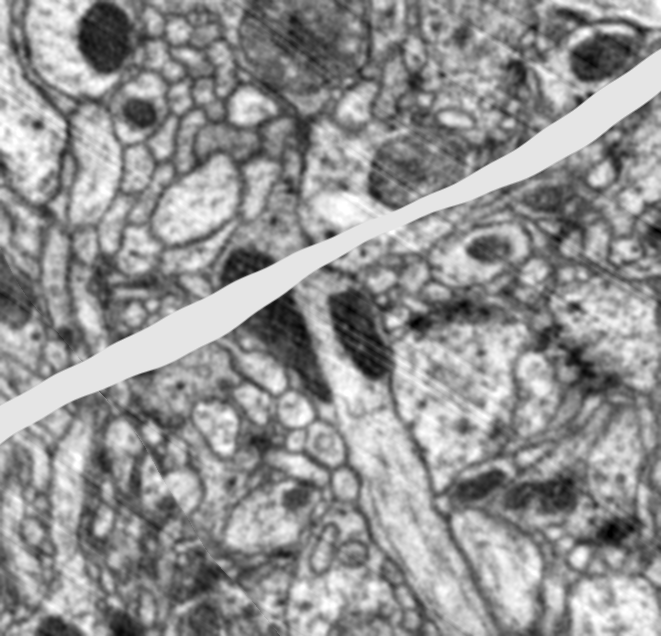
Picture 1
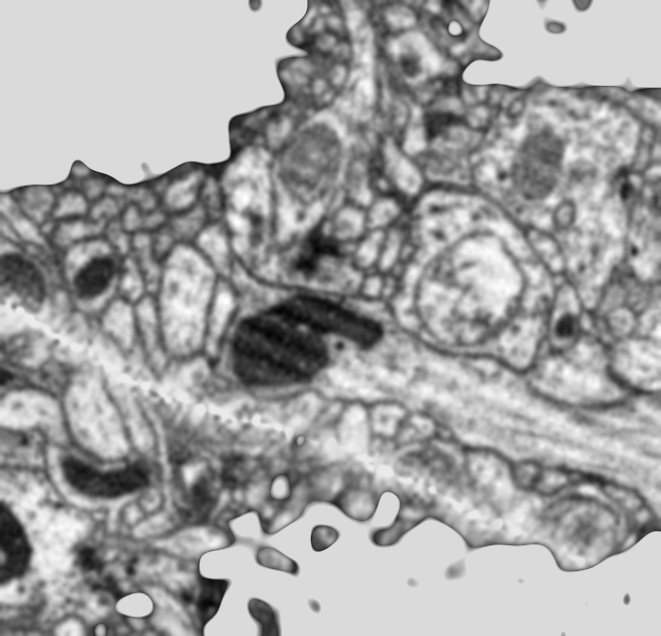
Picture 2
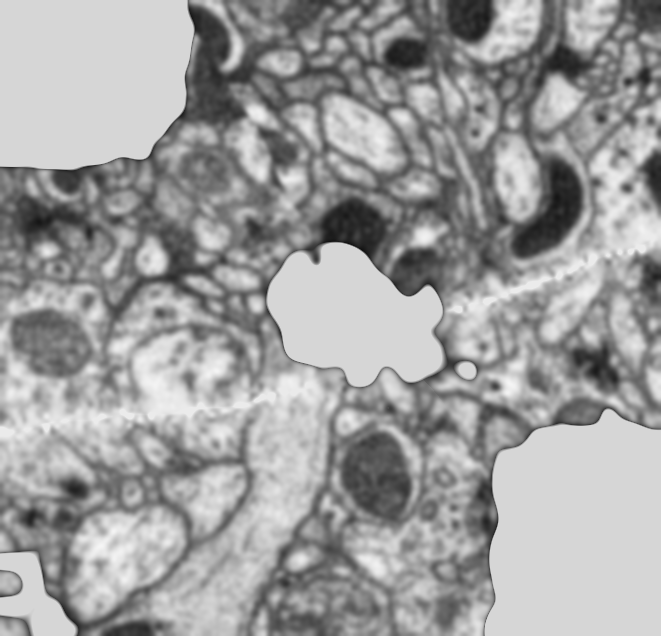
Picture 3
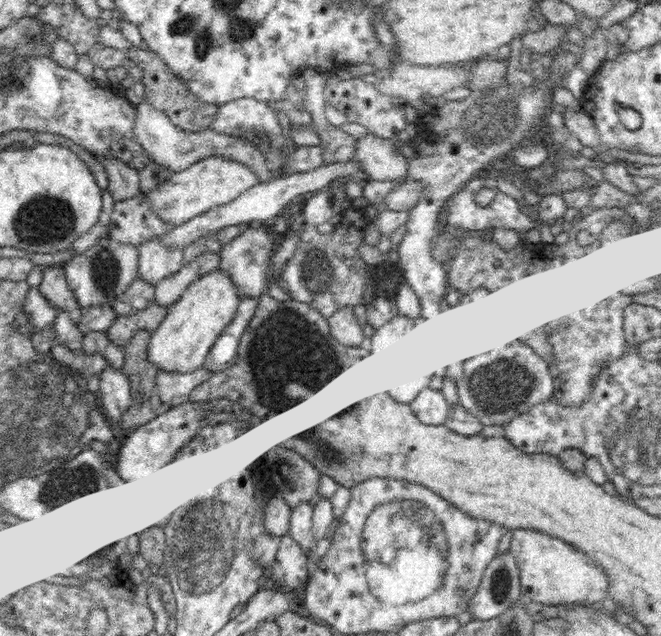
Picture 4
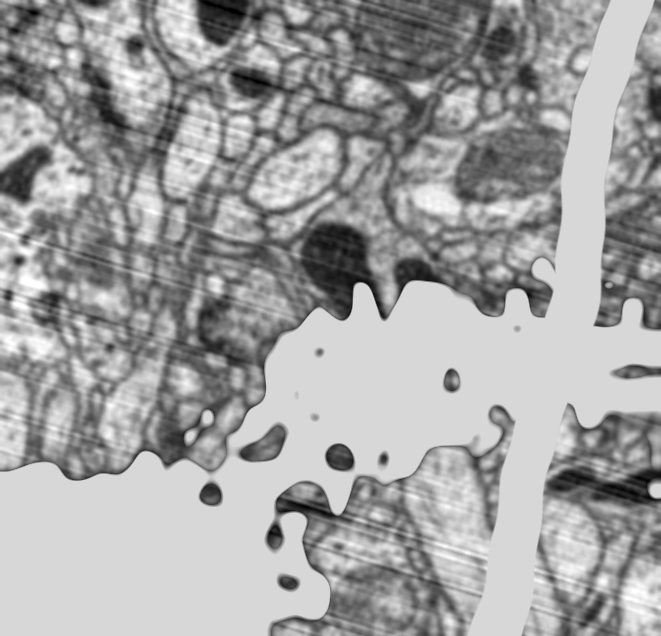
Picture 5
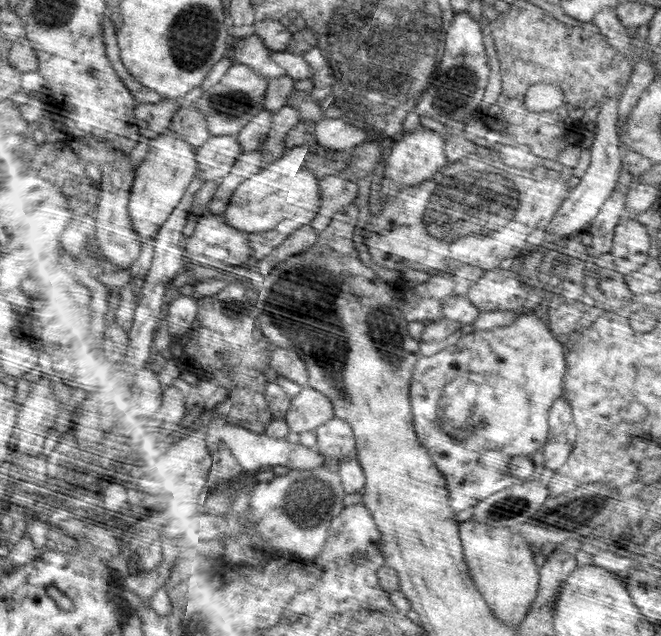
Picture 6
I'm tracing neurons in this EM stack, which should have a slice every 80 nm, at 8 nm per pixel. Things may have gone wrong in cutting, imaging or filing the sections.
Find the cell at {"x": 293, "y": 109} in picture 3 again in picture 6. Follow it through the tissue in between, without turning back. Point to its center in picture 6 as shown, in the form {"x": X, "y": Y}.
{"x": 334, "y": 193}

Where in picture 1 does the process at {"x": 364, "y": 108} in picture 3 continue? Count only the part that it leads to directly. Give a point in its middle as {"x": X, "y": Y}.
{"x": 193, "y": 205}

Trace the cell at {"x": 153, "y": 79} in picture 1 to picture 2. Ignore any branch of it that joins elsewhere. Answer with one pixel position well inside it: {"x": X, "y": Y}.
{"x": 90, "y": 268}

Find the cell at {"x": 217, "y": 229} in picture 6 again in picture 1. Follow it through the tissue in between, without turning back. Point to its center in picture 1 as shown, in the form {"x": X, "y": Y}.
{"x": 139, "y": 253}

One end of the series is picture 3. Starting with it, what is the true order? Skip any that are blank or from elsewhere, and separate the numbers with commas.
3, 2, 4, 6, 5, 1

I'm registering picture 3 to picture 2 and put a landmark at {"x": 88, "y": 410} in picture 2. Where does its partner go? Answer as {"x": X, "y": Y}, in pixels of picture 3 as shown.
{"x": 512, "y": 159}

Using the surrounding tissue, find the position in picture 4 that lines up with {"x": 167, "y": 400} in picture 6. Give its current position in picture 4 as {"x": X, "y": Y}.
{"x": 402, "y": 193}

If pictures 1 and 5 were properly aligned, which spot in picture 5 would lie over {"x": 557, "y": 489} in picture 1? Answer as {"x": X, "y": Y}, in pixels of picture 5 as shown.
{"x": 637, "y": 491}

